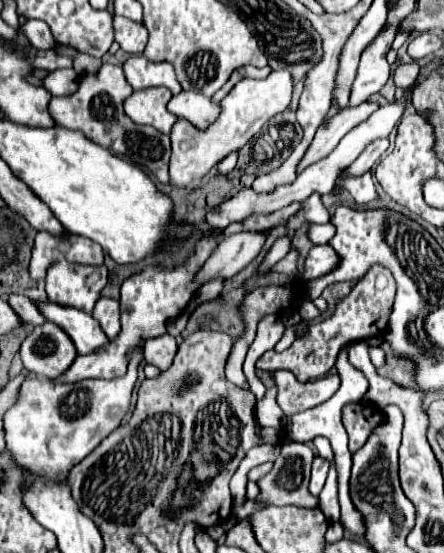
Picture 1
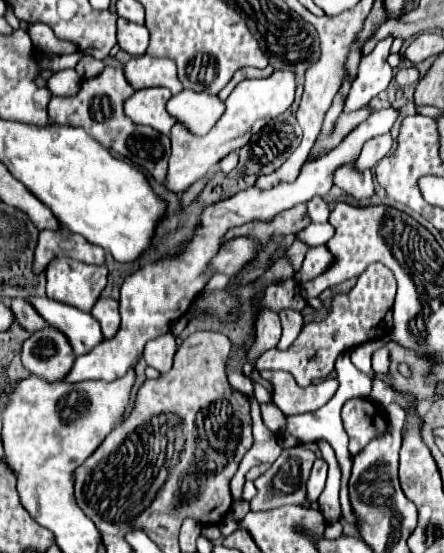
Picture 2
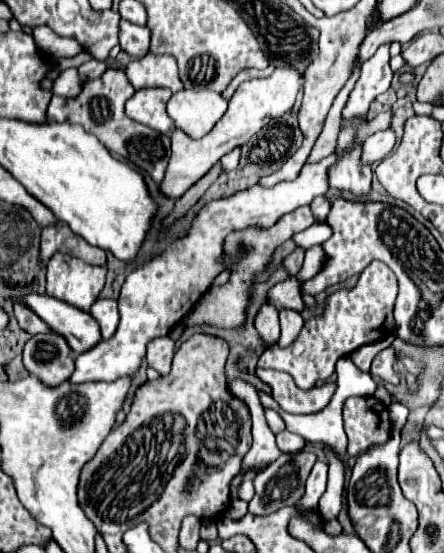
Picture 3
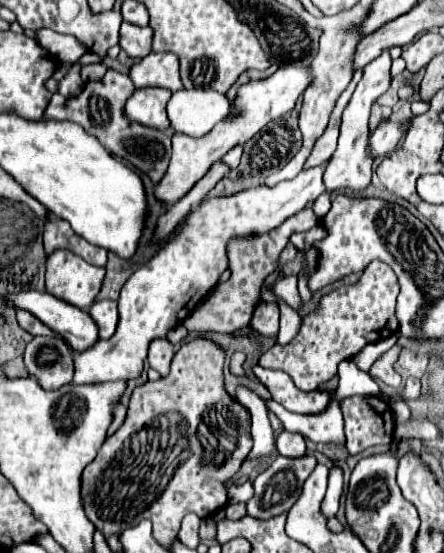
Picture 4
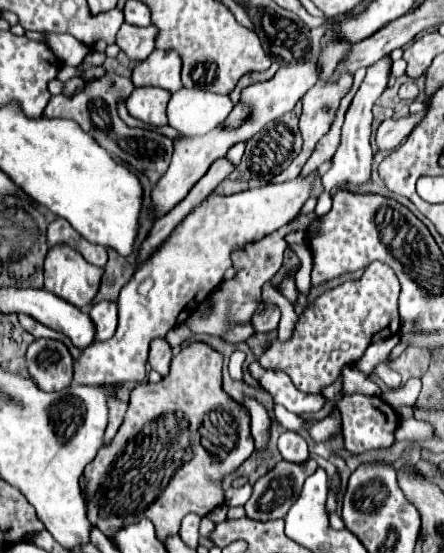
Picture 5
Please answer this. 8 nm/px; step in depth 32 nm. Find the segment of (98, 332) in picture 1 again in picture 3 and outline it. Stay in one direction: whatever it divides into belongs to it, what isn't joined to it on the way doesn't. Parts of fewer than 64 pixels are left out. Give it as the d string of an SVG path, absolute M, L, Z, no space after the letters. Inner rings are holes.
M36 292L20 296L18 302L22 302L22 306L30 306L30 310L50 326L50 330L64 336L76 354L90 350L102 340L98 322L88 312L78 310L76 306Z

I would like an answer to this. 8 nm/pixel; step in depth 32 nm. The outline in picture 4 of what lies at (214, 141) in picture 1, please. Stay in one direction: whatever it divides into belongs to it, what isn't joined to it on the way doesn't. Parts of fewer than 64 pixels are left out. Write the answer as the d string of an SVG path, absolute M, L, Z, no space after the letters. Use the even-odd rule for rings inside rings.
M292 64L282 66L266 80L252 80L252 82L240 86L238 98L236 98L236 102L232 102L232 112L236 108L240 110L238 116L232 116L232 112L230 112L228 118L224 118L218 126L212 128L212 132L208 132L202 138L174 134L172 136L172 160L170 160L170 166L168 166L164 178L158 182L156 190L154 190L156 200L160 200L166 206L172 206L180 198L184 198L188 194L188 190L210 170L210 166L214 162L218 162L230 148L234 148L236 144L246 144L270 120L276 120L280 116L284 116L286 112L290 112L294 108L298 96L304 94L304 90L310 86L310 82L312 82L310 68L292 66Z

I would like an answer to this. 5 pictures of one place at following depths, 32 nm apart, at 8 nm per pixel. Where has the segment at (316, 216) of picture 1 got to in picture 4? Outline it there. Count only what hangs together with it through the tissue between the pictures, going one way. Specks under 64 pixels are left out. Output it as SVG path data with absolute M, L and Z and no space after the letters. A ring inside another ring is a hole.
M324 192L320 198L316 198L316 202L314 202L314 214L322 220L326 214L328 214L328 210L330 210L330 194L328 192Z

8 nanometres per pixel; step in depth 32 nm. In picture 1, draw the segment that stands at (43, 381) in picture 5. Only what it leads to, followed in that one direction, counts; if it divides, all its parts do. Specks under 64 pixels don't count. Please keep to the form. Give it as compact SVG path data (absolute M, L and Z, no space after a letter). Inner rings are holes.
M44 322L30 330L20 348L20 356L28 372L54 380L70 368L70 362L76 358L76 350L72 340L58 326Z

